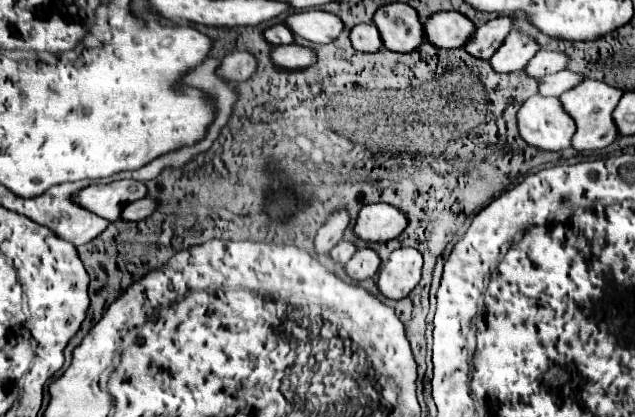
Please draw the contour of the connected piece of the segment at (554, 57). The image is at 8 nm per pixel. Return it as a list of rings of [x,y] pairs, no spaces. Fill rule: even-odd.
[[[538,51],[530,63],[524,67],[524,73],[528,77],[540,79],[542,75],[548,73],[558,73],[560,69],[566,69],[570,57],[566,53],[552,53],[552,51]]]

